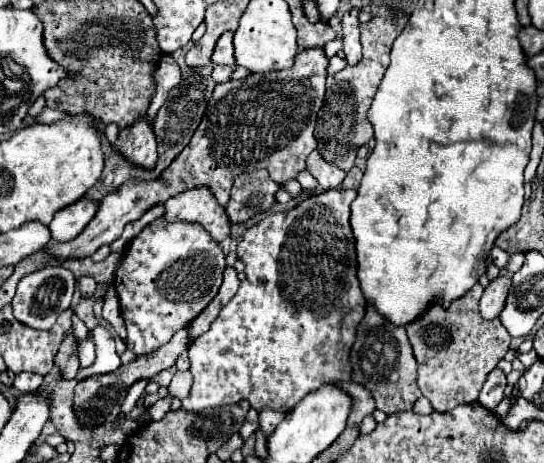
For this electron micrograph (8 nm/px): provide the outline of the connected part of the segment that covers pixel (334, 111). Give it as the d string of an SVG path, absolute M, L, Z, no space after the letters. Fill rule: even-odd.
M376 16L370 22L360 24L360 42L364 50L362 60L326 78L326 98L324 98L324 108L320 108L318 112L314 138L318 142L318 152L322 154L322 158L344 172L350 172L354 168L358 148L364 146L368 140L372 140L372 124L366 114L376 94L376 88L388 68L390 46L394 38L404 30L406 22L408 22L406 18L386 20Z

